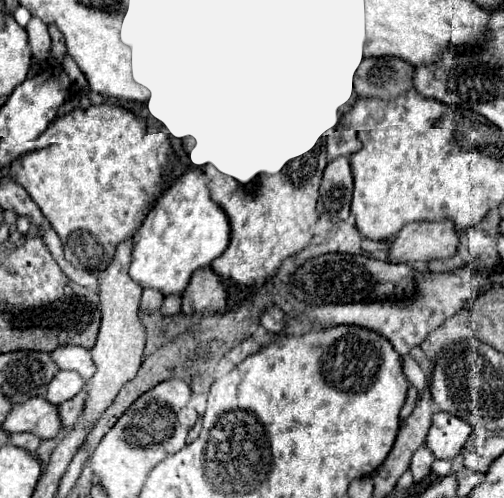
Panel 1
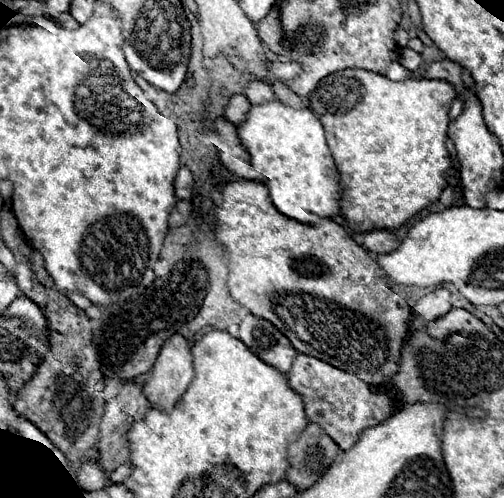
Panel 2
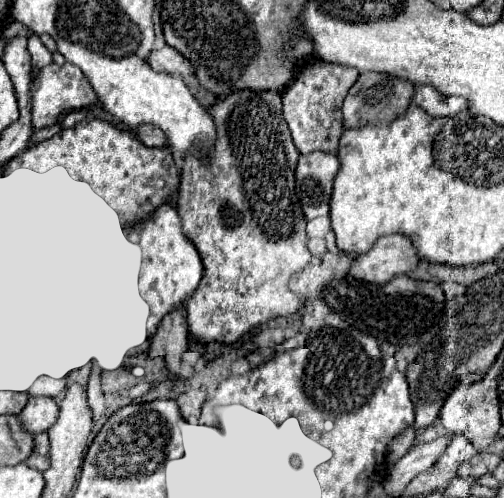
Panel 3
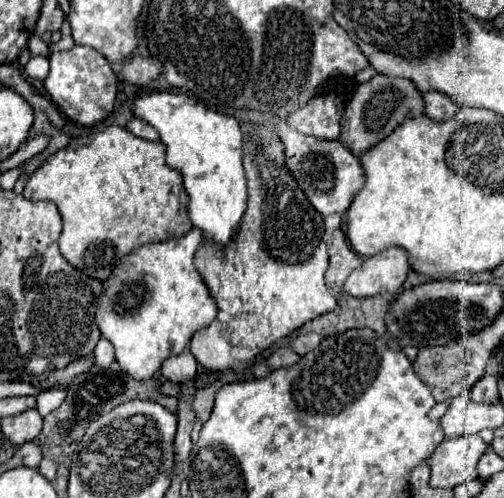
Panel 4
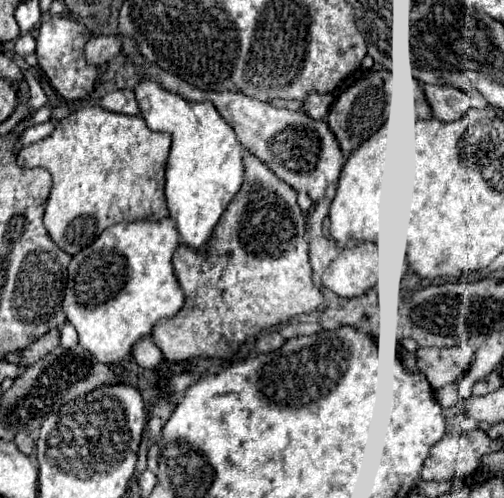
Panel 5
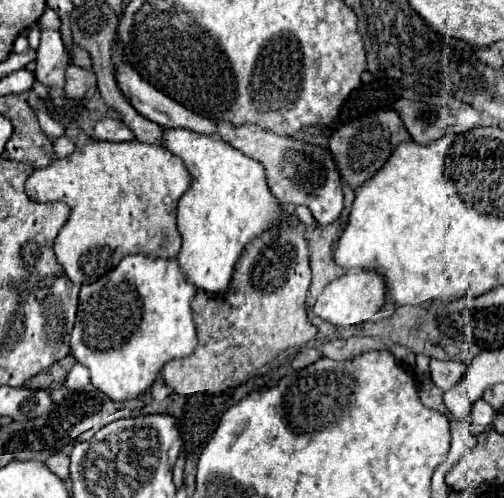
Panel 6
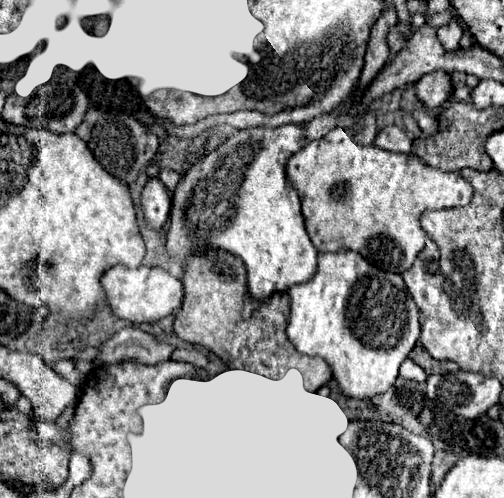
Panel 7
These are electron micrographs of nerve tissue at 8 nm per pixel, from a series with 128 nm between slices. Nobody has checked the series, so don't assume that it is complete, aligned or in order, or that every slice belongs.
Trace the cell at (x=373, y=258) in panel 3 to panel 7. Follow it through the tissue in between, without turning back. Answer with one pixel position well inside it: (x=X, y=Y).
(x=143, y=295)

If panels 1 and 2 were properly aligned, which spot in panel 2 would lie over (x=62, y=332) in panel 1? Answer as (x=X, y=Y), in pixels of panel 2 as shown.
(x=289, y=17)

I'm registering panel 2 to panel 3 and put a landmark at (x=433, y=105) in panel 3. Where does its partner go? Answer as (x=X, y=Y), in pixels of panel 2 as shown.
(x=267, y=492)

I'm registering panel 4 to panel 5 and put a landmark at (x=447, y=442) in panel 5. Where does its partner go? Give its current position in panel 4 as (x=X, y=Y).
(x=455, y=449)

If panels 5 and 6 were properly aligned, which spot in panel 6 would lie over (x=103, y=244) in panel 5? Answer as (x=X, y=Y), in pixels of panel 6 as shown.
(x=113, y=272)

